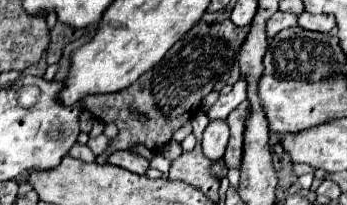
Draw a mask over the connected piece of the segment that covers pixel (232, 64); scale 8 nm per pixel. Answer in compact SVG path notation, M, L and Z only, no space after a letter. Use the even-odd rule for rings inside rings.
M231 19L213 25L199 21L167 51L167 55L153 69L143 73L141 79L137 79L133 85L109 95L85 97L83 101L87 111L91 111L99 121L113 123L119 129L119 135L111 139L109 153L119 149L131 149L135 143L143 143L151 151L157 151L167 145L173 133L191 117L195 117L195 113L201 109L203 99L217 81L233 85L241 77L237 53L241 51L249 29L251 27L233 25ZM135 113L145 113L149 117L149 123L143 125L135 121Z

